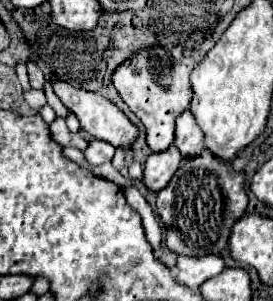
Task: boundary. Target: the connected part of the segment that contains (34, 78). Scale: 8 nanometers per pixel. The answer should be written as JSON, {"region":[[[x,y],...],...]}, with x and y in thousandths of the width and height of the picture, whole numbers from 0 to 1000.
{"region":[[[99,199],[99,239],[106,239],[106,279],[114,292],[136,292],[136,299],[158,299],[158,272],[165,272],[165,252],[150,239],[150,226],[121,206],[121,199]]]}

